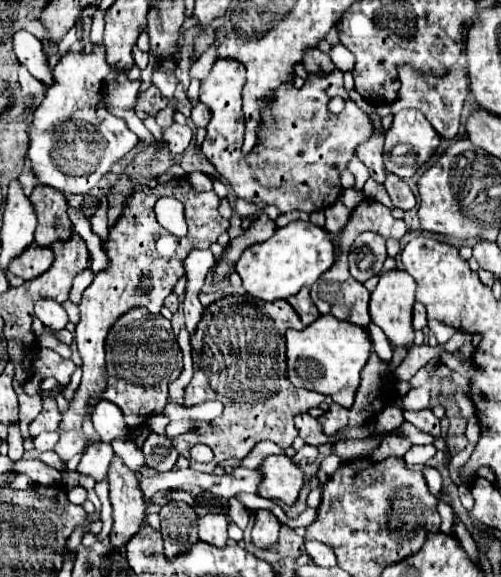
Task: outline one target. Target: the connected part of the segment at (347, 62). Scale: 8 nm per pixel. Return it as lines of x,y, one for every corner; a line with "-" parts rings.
334,45
334,47
332,47
332,51
330,51
330,57
332,57
332,61
334,61
336,69
338,69
338,71
342,71
342,73
352,71
352,69
354,69
354,65
356,65
354,55
352,55
346,47
342,47
342,45

